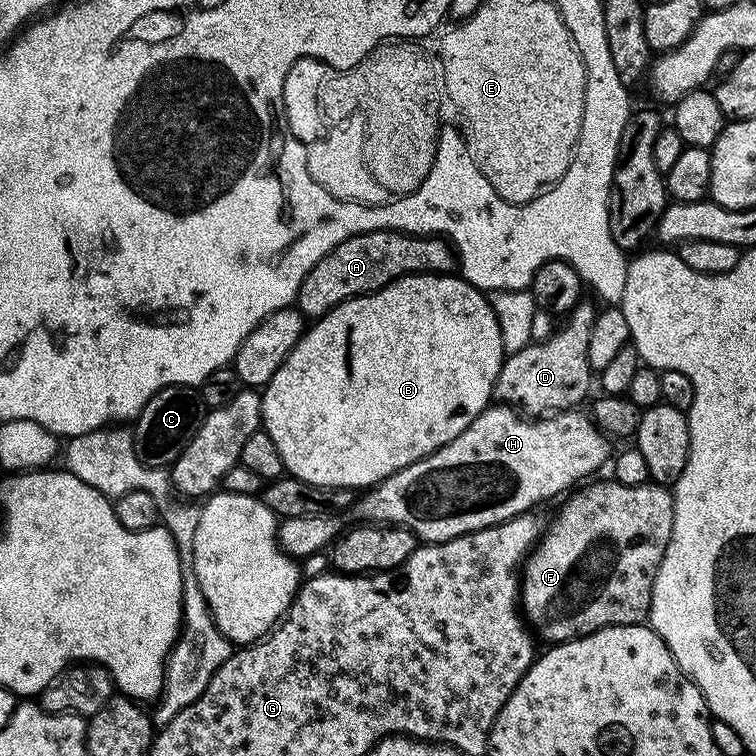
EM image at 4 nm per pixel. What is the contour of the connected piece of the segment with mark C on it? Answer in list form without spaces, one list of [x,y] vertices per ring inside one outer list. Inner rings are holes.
[[[176,382],[167,386],[169,388],[164,388],[161,392],[153,391],[140,415],[135,417],[136,428],[131,429],[132,444],[136,448],[138,458],[151,468],[171,469],[182,450],[190,446],[194,434],[198,434],[206,415],[205,406],[200,401],[199,391],[195,387],[181,386]]]

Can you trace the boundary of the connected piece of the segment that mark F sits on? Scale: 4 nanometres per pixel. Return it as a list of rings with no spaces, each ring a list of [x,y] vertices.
[[[611,478],[599,480],[585,483],[583,487],[573,491],[567,497],[569,500],[557,510],[556,517],[552,520],[552,525],[549,528],[547,525],[543,529],[540,539],[536,541],[536,547],[528,553],[528,558],[522,565],[522,579],[520,581],[520,598],[518,603],[529,629],[541,641],[543,641],[542,639],[548,640],[547,642],[574,640],[578,636],[583,636],[586,632],[596,632],[600,628],[607,628],[609,624],[643,624],[647,621],[648,615],[650,614],[654,578],[658,574],[658,566],[666,554],[666,546],[670,546],[670,534],[674,530],[673,493],[665,485],[655,482],[649,482],[642,486],[622,486],[617,480]]]

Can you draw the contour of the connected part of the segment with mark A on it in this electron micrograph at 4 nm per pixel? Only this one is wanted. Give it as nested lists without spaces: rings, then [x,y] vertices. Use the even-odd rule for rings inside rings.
[[[391,230],[363,232],[334,246],[330,254],[326,254],[312,267],[298,290],[295,307],[305,317],[319,318],[344,300],[352,296],[364,296],[367,292],[377,292],[399,276],[415,276],[421,272],[448,274],[457,264],[453,245],[447,239],[438,236],[410,236]]]

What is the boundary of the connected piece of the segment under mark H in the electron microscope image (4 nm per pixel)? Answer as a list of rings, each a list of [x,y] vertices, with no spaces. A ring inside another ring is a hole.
[[[489,406],[474,418],[474,422],[470,422],[470,426],[466,426],[466,430],[462,430],[462,434],[458,434],[458,438],[367,489],[354,505],[355,519],[374,524],[395,524],[397,528],[410,530],[417,541],[441,544],[462,534],[505,524],[523,512],[531,512],[537,507],[535,504],[552,500],[559,492],[567,493],[581,482],[595,477],[595,472],[604,463],[605,467],[613,455],[614,448],[608,445],[609,437],[601,432],[587,411],[580,411],[584,410],[558,412],[543,418],[521,418],[517,409],[511,406]]]

